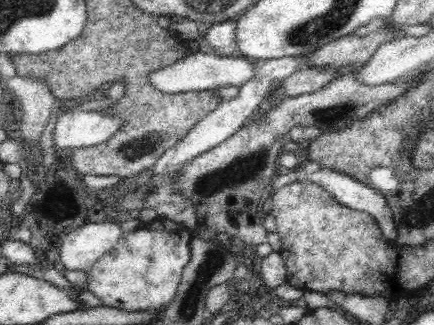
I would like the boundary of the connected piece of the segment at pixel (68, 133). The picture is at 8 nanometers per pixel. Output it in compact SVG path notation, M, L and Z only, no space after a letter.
M97 111L59 112L53 130L55 147L60 149L80 149L105 142L123 124L117 113Z

